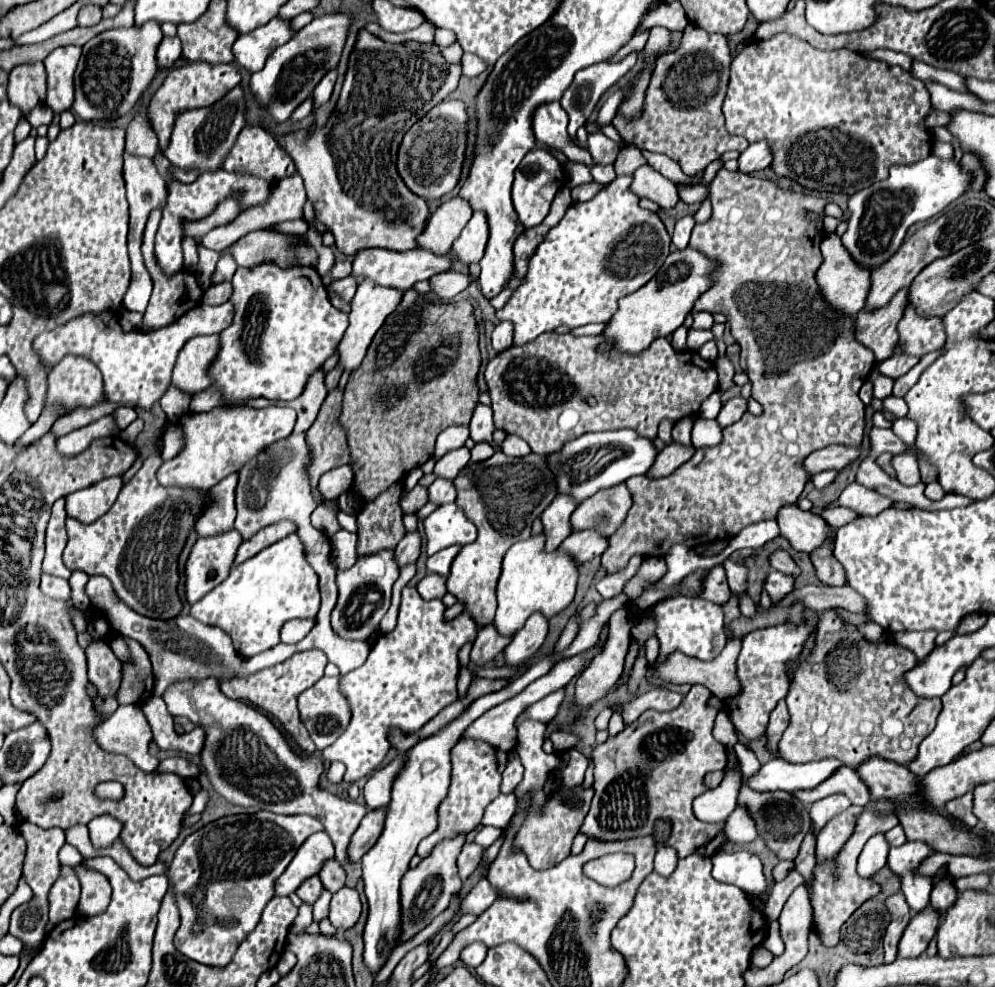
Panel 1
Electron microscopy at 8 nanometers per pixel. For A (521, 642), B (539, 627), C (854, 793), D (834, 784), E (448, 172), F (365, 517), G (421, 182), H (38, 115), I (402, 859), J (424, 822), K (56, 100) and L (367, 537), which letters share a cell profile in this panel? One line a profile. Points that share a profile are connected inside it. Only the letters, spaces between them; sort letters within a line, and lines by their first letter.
A B
C D
E G
F L
H
I J
K

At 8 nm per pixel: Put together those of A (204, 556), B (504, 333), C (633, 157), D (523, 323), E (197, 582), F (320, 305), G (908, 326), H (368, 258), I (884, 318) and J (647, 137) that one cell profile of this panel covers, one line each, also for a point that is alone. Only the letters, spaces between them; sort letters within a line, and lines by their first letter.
A E
B
C
D
F
G
H
I
J

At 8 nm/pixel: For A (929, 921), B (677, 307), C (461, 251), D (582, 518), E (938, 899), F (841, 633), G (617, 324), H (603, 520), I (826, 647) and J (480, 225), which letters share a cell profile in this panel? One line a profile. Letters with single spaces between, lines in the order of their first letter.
A
B G
C J
D H
E
F I

